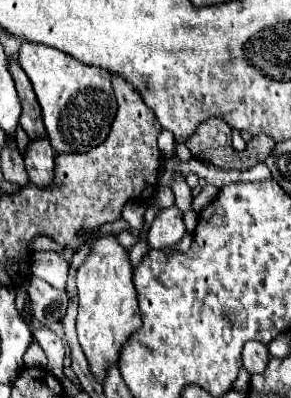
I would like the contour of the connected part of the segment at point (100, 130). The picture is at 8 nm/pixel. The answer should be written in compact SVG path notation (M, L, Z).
M25 41L19 49L19 63L33 83L51 147L57 153L85 153L109 135L117 113L117 101L111 87L111 75L107 75L105 69L85 65L53 47Z

